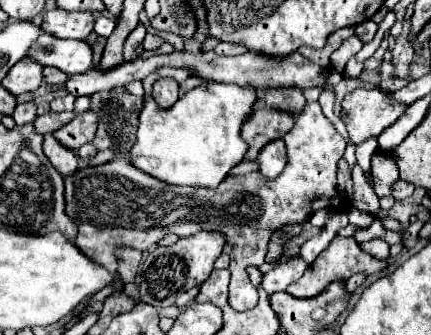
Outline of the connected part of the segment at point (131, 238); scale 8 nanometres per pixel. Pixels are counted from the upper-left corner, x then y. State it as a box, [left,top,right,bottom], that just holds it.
[65,103,345,311]

